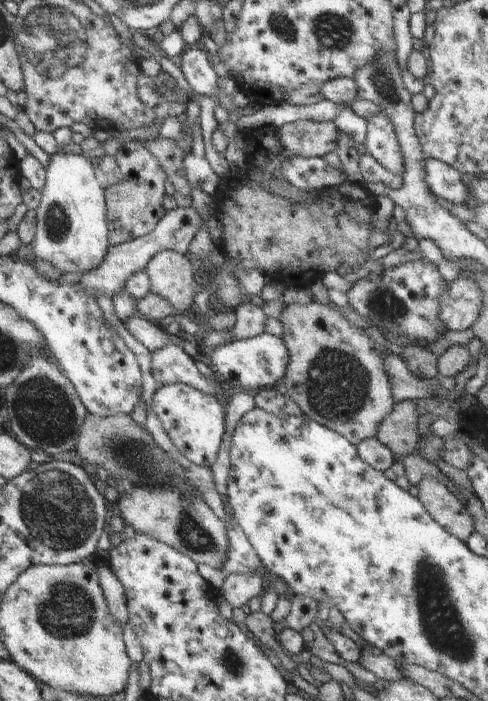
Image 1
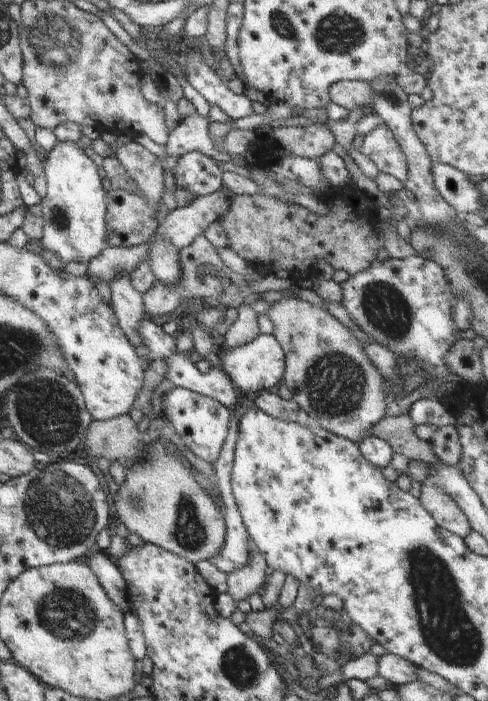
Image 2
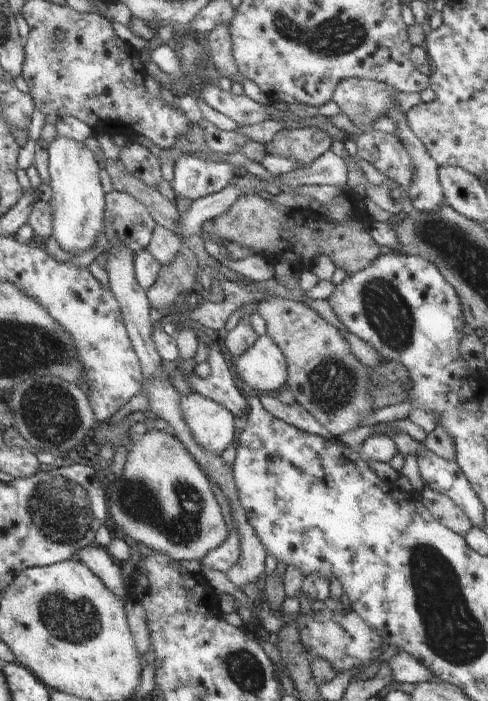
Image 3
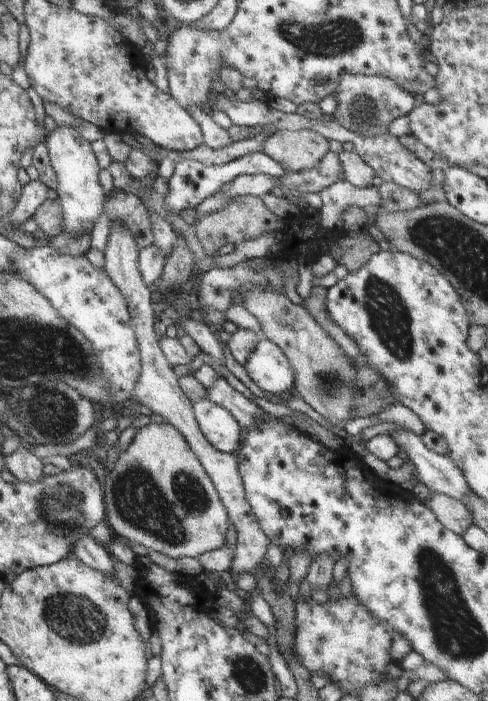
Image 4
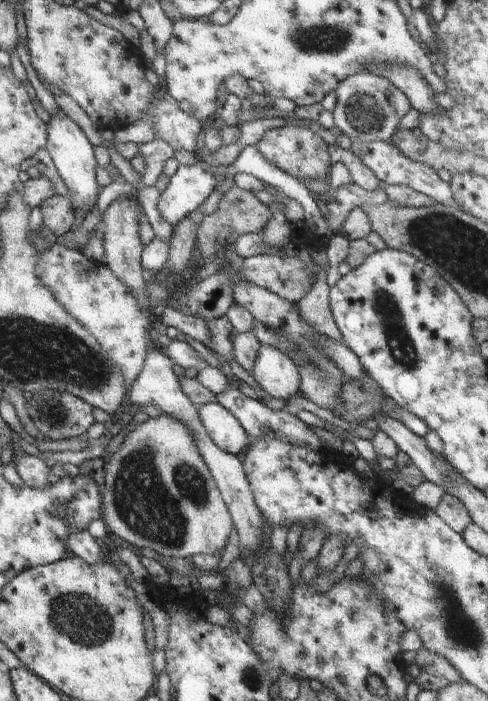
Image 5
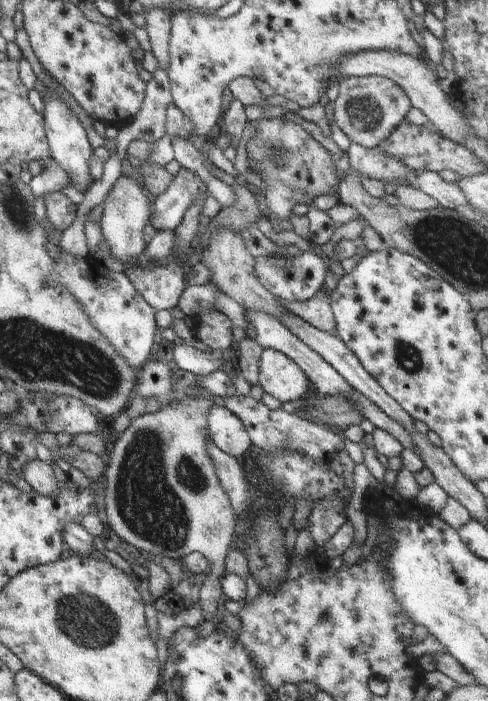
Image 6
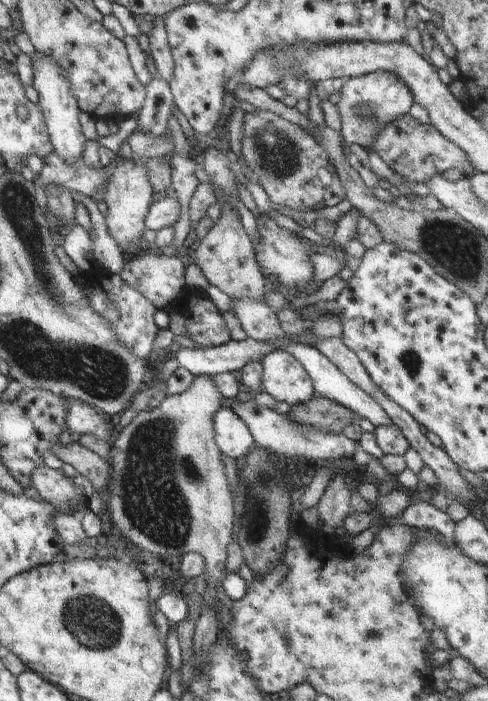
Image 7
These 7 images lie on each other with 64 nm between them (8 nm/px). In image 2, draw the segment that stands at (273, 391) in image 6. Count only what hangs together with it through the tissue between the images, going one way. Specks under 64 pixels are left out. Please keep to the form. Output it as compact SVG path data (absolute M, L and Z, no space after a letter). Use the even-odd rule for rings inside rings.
M260 334L250 343L230 349L217 347L220 367L225 376L242 395L256 395L262 391L276 390L283 381L285 372L285 353L273 335Z

